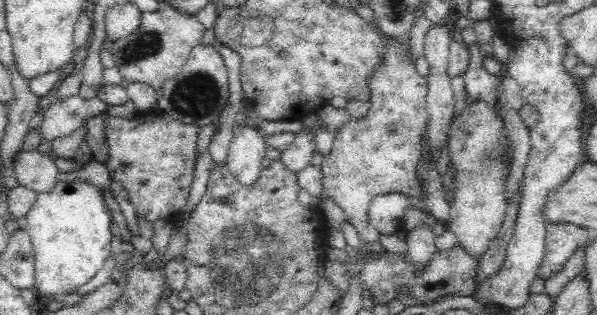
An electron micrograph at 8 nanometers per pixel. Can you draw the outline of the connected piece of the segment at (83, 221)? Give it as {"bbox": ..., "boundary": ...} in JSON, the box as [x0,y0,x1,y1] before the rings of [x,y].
{"bbox":[23,181,111,298],"boundary":[[[58,181],[50,192],[37,193],[23,220],[35,252],[33,289],[38,298],[75,293],[96,276],[111,255],[106,203],[102,191],[90,183]]]}

